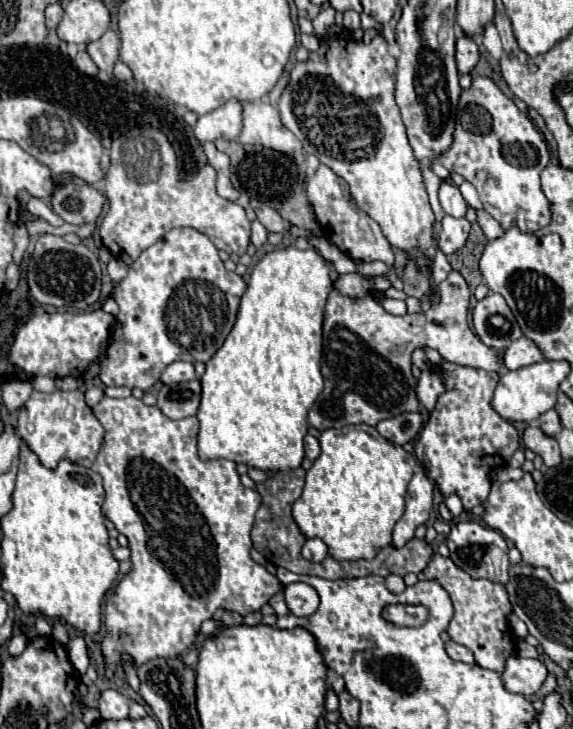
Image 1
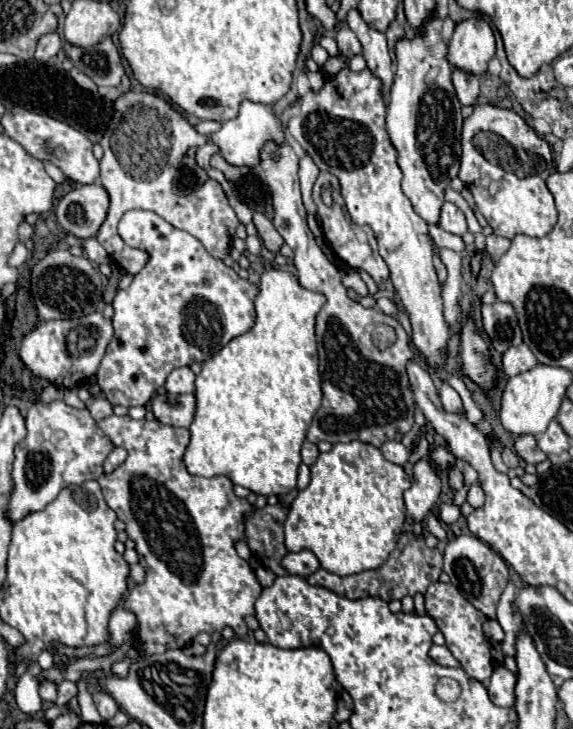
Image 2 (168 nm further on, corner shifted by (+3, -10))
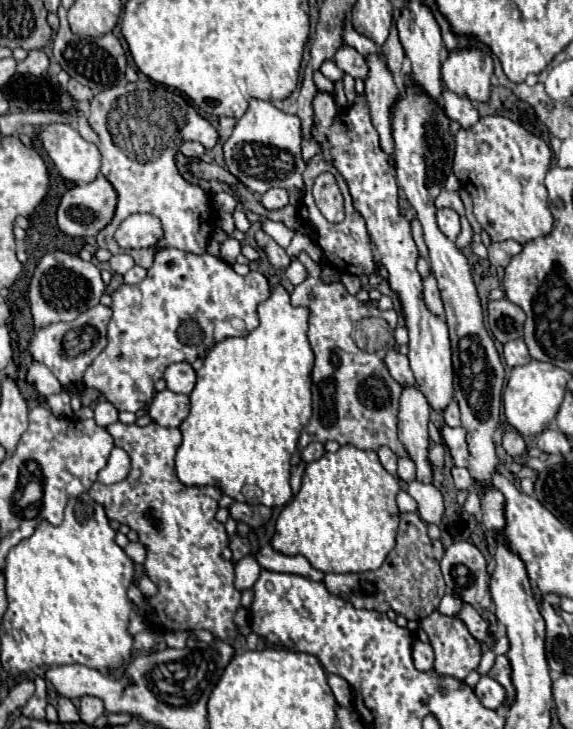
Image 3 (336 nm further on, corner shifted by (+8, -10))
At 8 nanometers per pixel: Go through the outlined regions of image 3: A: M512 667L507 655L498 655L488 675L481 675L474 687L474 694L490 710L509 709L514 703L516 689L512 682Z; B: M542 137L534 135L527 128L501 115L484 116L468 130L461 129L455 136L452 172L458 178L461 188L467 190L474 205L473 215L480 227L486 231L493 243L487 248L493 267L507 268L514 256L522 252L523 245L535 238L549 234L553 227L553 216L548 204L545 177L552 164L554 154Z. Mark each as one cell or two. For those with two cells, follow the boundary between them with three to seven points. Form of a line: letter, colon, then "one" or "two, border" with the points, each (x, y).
A: two, border (486, 675), (495, 679), (503, 687), (503, 707)
B: two, border (493, 242), (512, 239), (522, 245)

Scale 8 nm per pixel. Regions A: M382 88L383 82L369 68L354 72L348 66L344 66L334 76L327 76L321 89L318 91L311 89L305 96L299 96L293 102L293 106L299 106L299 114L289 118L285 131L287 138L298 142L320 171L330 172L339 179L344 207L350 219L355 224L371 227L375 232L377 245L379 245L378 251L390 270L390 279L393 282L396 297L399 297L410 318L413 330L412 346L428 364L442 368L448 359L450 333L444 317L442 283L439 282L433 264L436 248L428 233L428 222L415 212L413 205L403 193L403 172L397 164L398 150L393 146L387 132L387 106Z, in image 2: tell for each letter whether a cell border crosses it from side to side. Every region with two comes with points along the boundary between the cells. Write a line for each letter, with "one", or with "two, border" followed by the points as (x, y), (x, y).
A: one

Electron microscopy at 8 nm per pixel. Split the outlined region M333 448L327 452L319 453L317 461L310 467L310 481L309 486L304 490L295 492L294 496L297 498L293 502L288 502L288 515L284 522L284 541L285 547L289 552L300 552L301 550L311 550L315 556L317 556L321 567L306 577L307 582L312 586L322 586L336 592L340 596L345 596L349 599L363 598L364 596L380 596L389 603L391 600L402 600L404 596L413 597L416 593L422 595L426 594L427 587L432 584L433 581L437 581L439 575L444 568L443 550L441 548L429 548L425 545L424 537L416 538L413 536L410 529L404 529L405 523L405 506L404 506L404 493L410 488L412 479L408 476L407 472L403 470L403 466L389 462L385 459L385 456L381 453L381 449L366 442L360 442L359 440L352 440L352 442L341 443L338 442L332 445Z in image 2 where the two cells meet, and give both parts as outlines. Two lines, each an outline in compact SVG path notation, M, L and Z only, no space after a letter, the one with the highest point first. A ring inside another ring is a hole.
M359 440L338 442L332 446L331 450L319 453L317 461L310 467L309 486L295 492L297 498L288 502L284 541L289 552L311 550L317 556L321 568L339 576L350 576L379 568L395 549L404 531L404 493L410 488L412 479L403 470L403 466L386 460L381 449L376 446Z
M404 529L399 536L395 549L390 552L387 561L379 568L364 570L364 572L351 574L350 576L339 576L320 567L315 573L307 576L306 580L312 586L322 586L349 599L380 596L387 603L394 599L401 601L404 596L413 597L416 593L426 594L427 587L433 581L437 581L444 568L442 553L443 550L439 547L429 548L425 545L424 537L416 538L410 529Z

